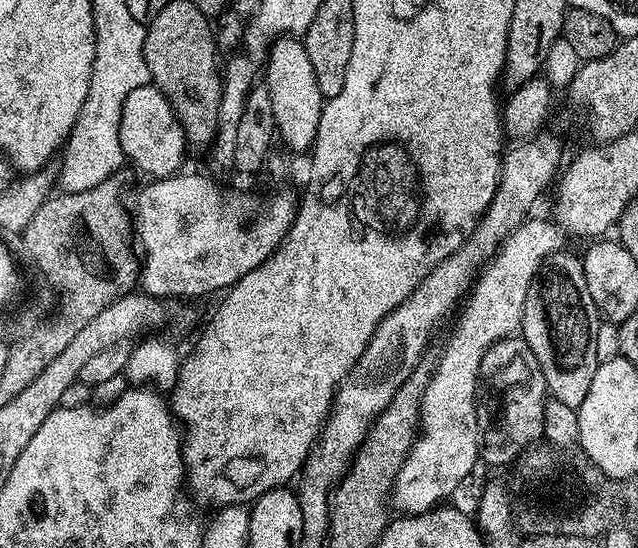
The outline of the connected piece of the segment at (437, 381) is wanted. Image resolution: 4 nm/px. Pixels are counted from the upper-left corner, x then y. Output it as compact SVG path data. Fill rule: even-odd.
M530 217L521 223L501 242L501 248L496 255L485 264L484 270L478 274L463 306L460 308L461 316L441 351L441 360L437 363L433 375L428 376L425 392L421 398L419 412L419 434L413 440L413 447L407 453L399 473L393 478L391 492L392 506L397 506L402 516L422 515L424 511L431 511L468 477L473 471L473 466L479 461L479 428L476 423L476 409L479 404L477 398L477 381L480 376L480 359L490 346L498 340L512 336L521 326L523 317L523 305L527 301L527 289L535 277L541 262L553 254L562 250L562 232L551 221L544 223L541 219Z

